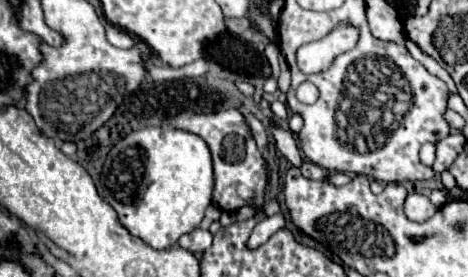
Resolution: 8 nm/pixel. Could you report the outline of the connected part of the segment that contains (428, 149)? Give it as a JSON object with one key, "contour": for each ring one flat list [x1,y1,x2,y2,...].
{"contour":[[425,143,420,150,420,160,426,166,432,166,435,160,436,144]]}

